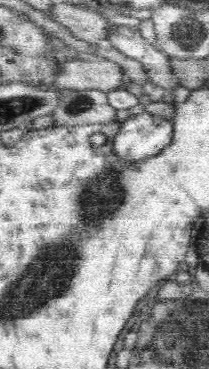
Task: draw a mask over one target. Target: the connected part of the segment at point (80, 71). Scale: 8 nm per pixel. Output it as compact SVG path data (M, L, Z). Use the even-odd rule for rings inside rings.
M95 57L90 61L84 61L84 59L65 61L51 86L65 92L98 89L107 93L126 83L126 77L119 65L108 59Z

